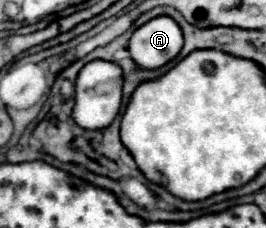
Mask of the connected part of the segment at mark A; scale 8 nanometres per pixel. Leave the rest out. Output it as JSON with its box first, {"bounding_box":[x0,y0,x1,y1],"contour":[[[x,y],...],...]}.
{"bounding_box":[128,16,184,68],"contour":[[[156,16],[140,26],[130,42],[128,52],[142,68],[160,68],[178,56],[184,44],[180,26],[170,16]]]}

